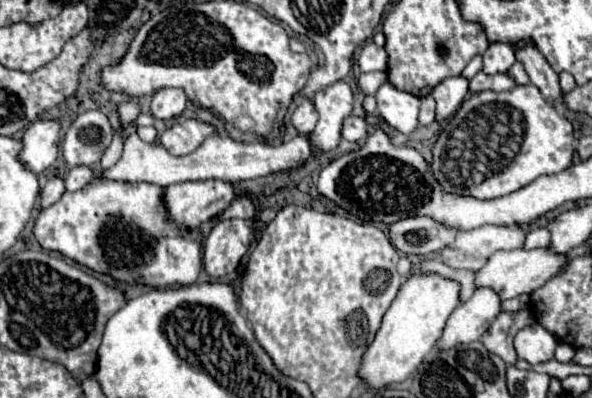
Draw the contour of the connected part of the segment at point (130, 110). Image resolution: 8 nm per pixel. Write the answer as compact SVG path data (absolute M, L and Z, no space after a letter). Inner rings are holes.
M125 102L119 106L119 118L121 118L121 128L127 128L135 118L139 116L139 106L135 102Z

